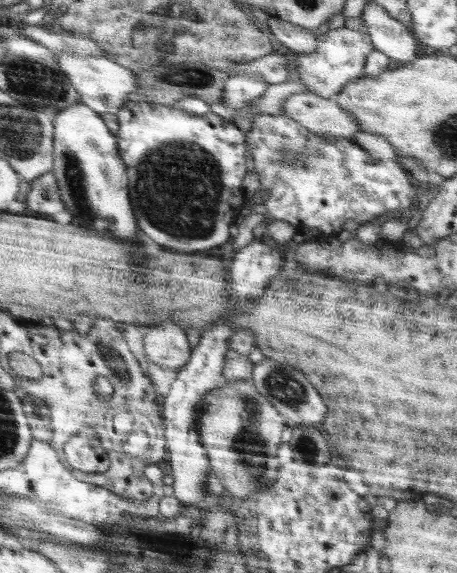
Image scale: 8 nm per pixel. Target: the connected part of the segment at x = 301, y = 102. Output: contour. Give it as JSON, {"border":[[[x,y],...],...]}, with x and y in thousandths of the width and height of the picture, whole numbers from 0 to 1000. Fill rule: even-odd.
{"border":[[[674,159],[628,169],[617,192],[619,201],[691,236],[768,241],[786,229],[781,208],[748,192],[729,171],[696,169]]]}

